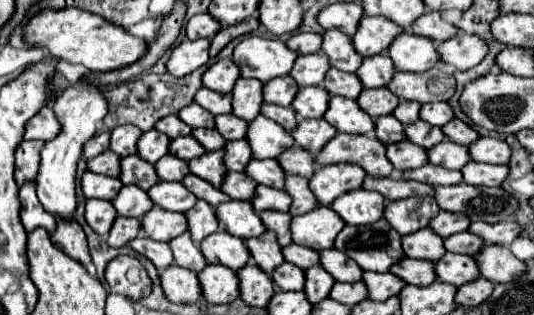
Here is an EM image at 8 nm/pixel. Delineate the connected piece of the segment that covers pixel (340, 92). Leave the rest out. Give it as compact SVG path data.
M330 68L324 80L324 88L334 94L334 96L344 96L344 98L352 98L356 100L360 96L360 92L364 90L360 78L356 78L356 74L348 74L336 68Z

